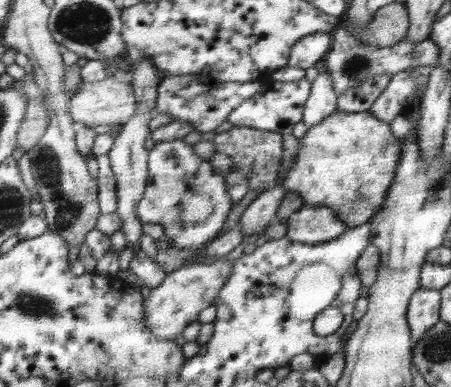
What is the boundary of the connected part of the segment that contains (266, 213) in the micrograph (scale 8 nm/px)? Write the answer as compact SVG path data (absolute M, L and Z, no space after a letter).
M283 187L271 189L263 193L263 196L257 197L257 200L245 209L245 213L239 219L243 236L264 234L267 225L275 219L285 193Z

